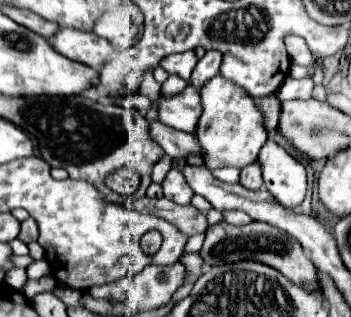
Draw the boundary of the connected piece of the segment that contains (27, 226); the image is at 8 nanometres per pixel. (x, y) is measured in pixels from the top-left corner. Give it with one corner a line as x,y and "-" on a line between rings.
33,218
23,220
23,222
21,222
21,232
19,232
17,238
19,238
21,242
29,244
29,242
35,242
37,236
39,236
39,232
37,232
37,222
35,222

